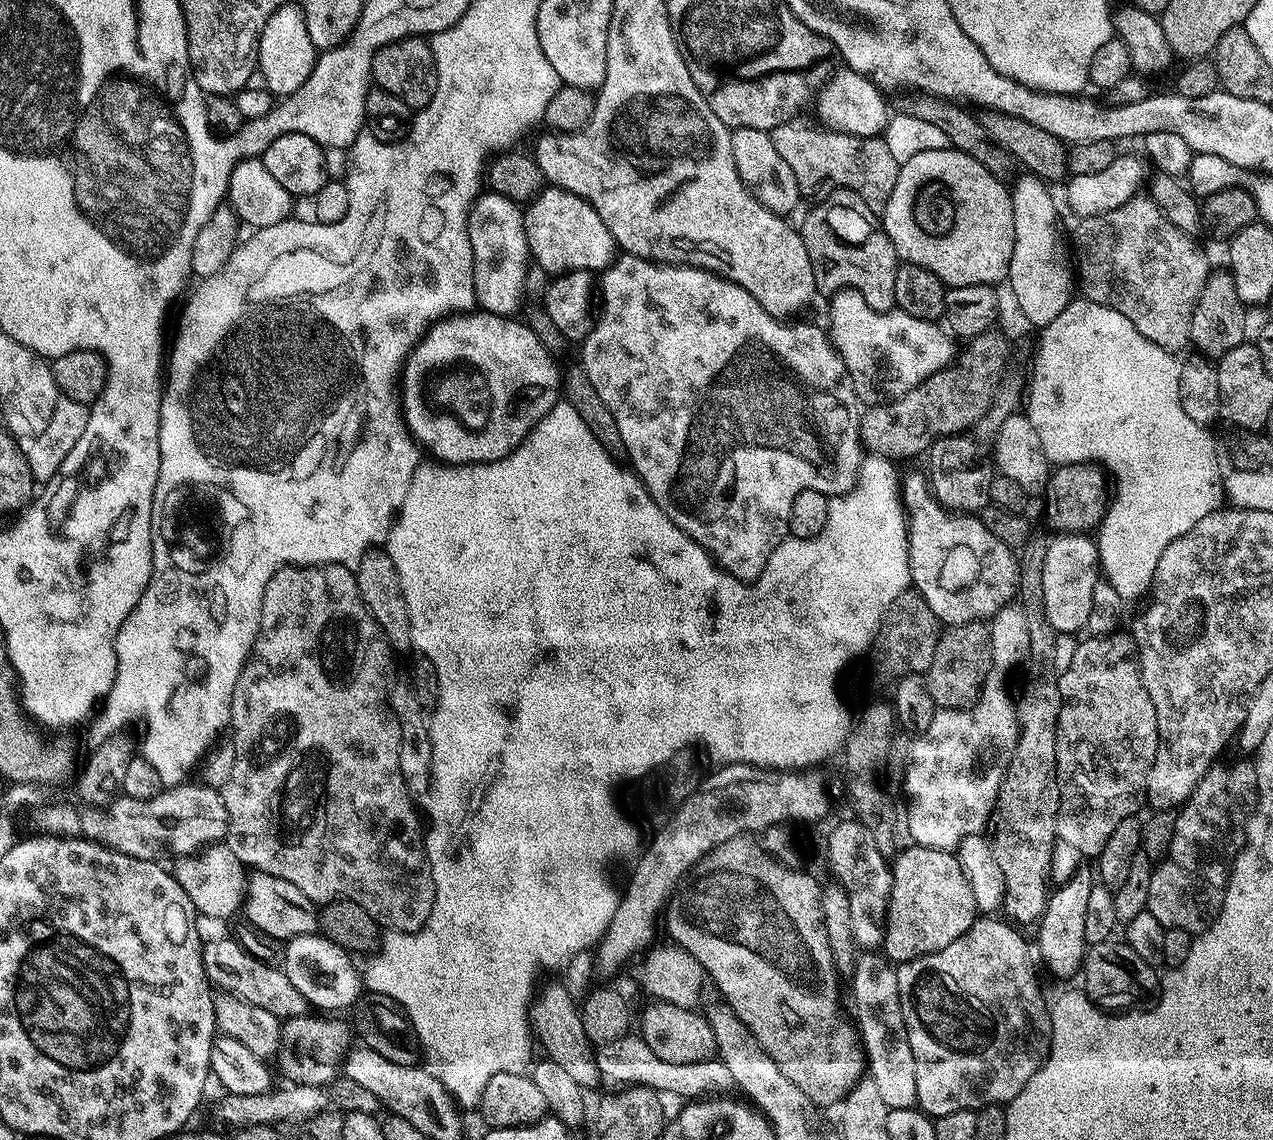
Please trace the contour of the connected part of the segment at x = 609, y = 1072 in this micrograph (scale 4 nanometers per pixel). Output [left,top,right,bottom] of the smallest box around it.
[594,1034,733,1098]

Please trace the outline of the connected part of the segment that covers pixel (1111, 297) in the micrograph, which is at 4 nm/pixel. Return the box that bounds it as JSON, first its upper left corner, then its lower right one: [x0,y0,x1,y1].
[1070,194,1210,354]

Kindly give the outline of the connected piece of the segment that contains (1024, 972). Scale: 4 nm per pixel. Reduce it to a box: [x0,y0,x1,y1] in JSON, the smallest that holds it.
[895,918,1052,1118]

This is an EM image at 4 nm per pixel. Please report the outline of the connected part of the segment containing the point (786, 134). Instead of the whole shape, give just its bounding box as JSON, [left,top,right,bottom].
[770,123,901,214]

